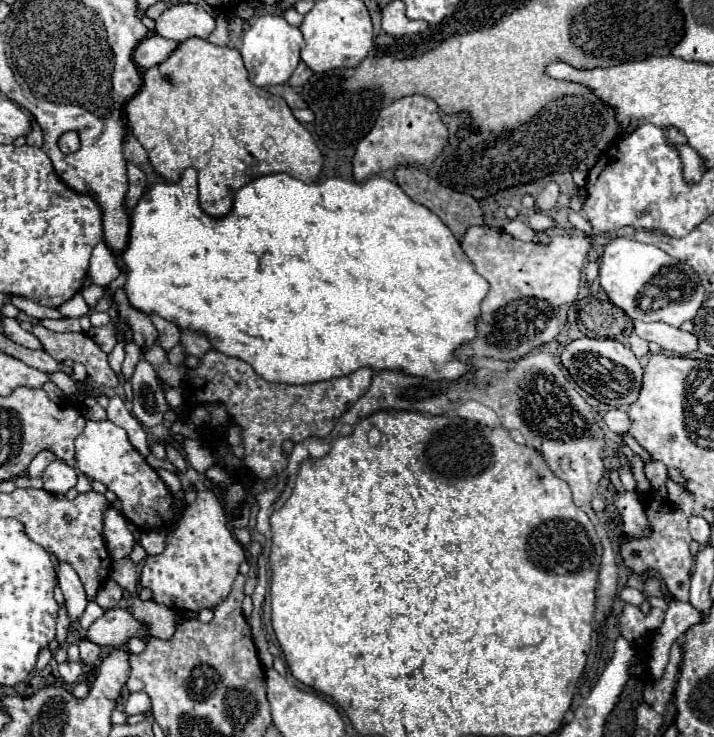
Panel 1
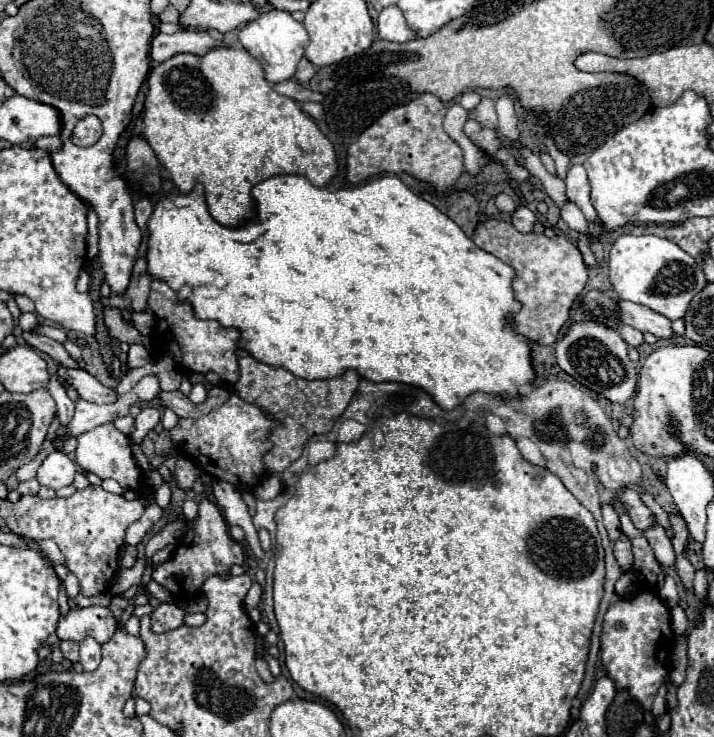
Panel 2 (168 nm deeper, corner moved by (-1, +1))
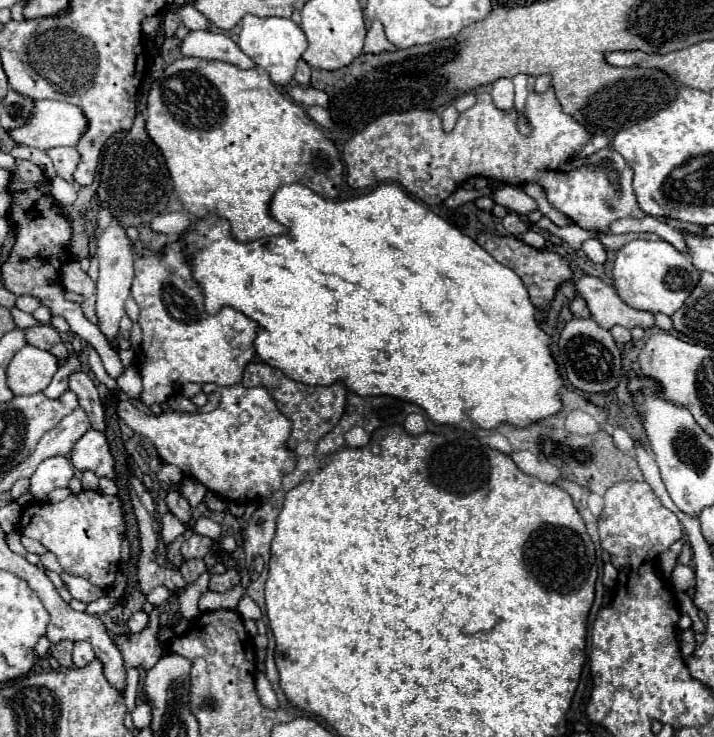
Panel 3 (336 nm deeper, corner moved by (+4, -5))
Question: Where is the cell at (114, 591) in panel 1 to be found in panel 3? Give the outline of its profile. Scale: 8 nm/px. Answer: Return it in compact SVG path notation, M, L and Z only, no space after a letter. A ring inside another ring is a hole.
M166 512L166 514L160 518L160 526L162 526L160 538L162 538L166 544L174 542L174 540L186 530L186 526L184 526L172 512Z

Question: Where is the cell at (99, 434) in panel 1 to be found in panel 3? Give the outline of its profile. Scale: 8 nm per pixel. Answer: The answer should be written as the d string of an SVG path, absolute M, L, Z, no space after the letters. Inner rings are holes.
M88 430L70 452L70 460L78 470L92 470L96 476L114 478L114 458L102 432Z

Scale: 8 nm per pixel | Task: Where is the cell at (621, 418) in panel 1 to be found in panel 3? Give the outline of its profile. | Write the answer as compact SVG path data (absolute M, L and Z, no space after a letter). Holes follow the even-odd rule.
M614 428L612 430L612 438L614 438L616 448L622 450L622 452L630 452L634 448L634 440L630 438L630 434L624 428Z

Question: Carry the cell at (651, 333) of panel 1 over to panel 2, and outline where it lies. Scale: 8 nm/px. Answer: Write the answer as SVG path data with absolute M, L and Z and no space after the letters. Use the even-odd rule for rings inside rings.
M619 302L619 310L621 310L621 322L629 324L641 332L651 332L661 340L671 340L675 334L671 330L671 320L641 306L635 302Z

